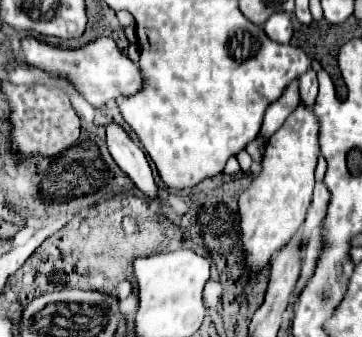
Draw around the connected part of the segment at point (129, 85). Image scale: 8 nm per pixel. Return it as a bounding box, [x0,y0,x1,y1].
[19,38,141,108]

